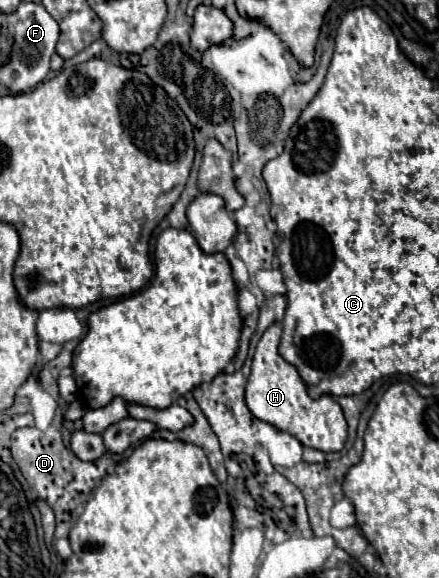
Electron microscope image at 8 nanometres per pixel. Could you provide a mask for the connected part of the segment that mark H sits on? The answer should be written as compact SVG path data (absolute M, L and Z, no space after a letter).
M273 324L265 330L265 334L261 336L257 348L255 348L255 354L253 354L253 362L251 362L251 374L249 374L249 380L247 380L247 390L245 390L245 402L249 406L249 410L263 422L269 422L271 426L283 430L283 432L289 432L291 436L295 436L303 446L309 446L309 448L315 448L315 450L321 450L321 452L337 452L345 446L345 440L347 440L347 422L345 422L345 416L341 412L341 406L337 406L337 402L331 398L331 396L321 396L317 400L309 398L307 390L305 390L305 384L299 376L299 372L279 356L277 348L279 348L279 340L281 340L281 326Z

